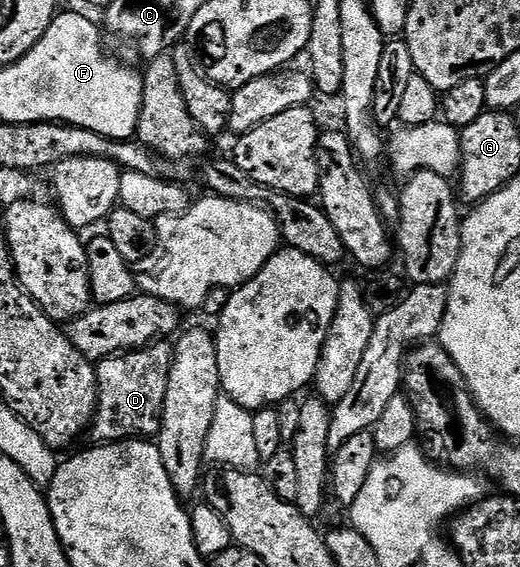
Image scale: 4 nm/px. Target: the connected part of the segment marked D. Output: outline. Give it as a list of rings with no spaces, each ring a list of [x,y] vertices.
[[[158,339],[142,349],[130,349],[116,357],[96,362],[97,414],[93,416],[91,434],[97,443],[153,439],[161,432],[161,416],[167,399],[167,383],[173,366],[174,346]]]

